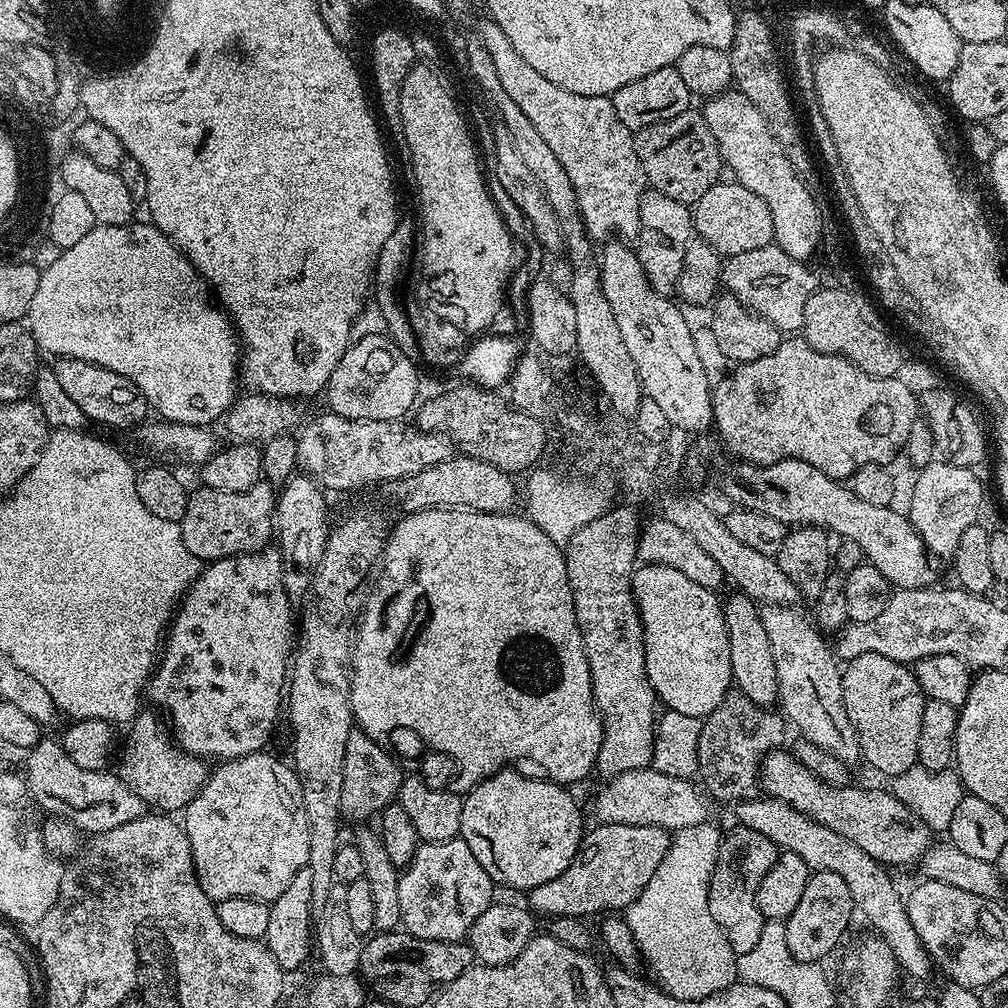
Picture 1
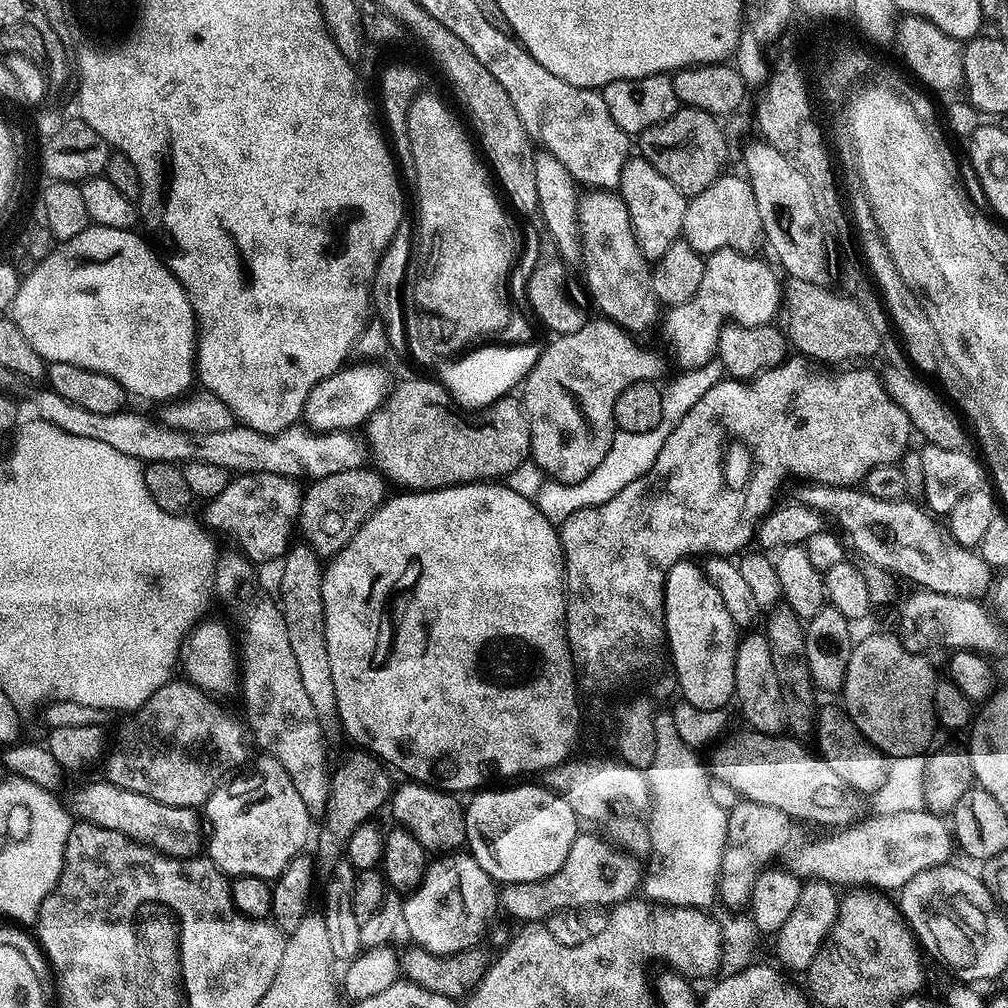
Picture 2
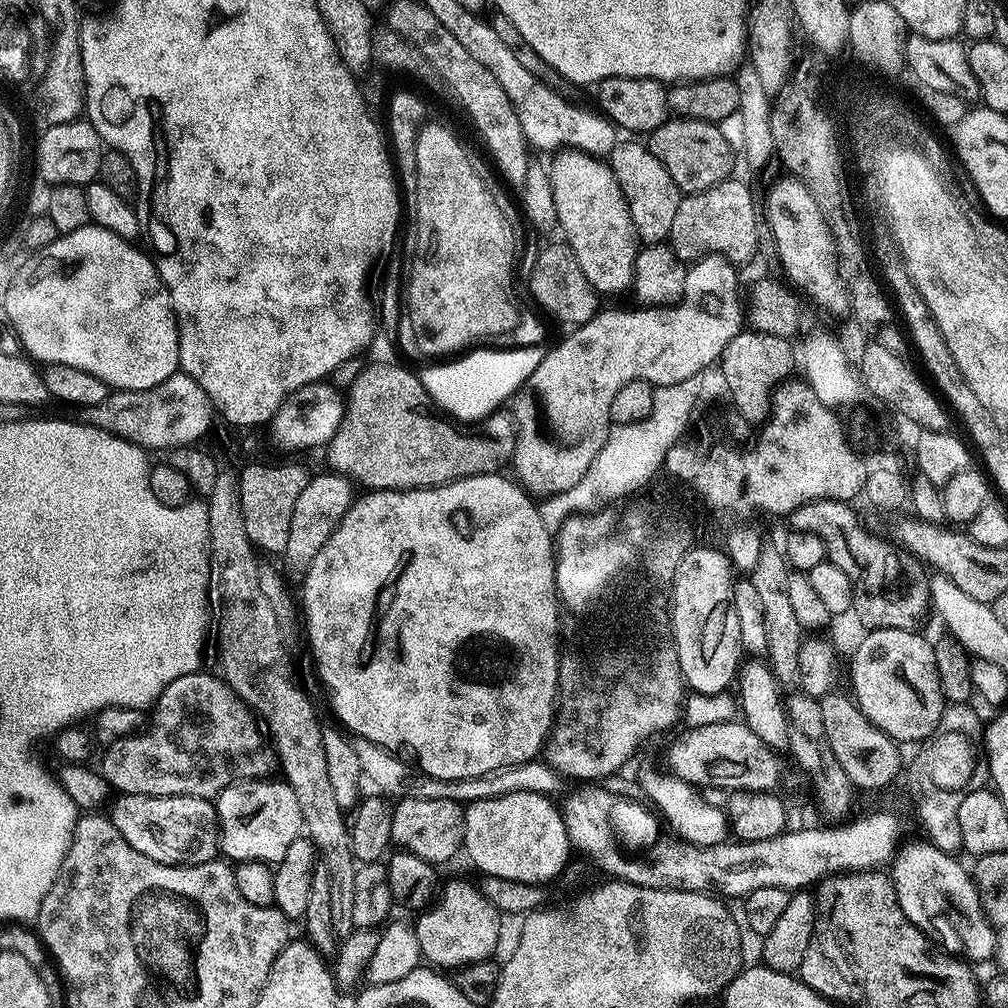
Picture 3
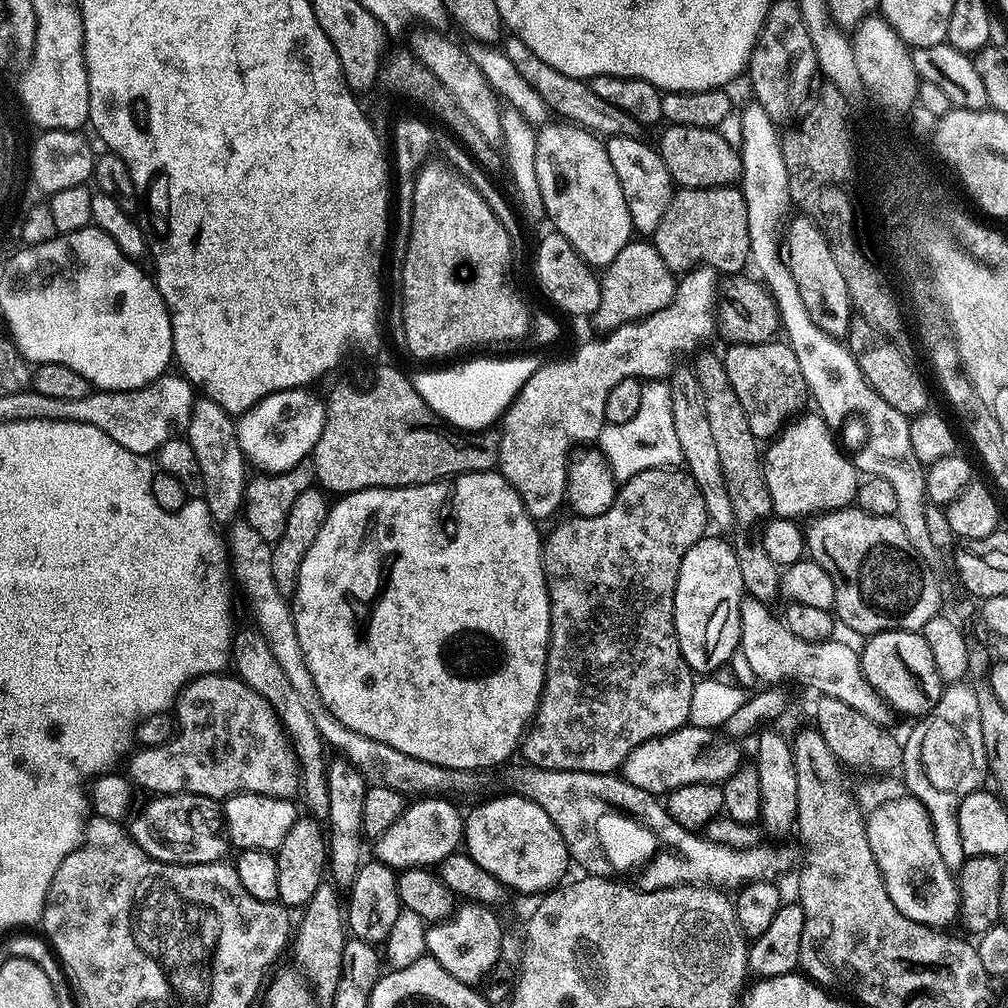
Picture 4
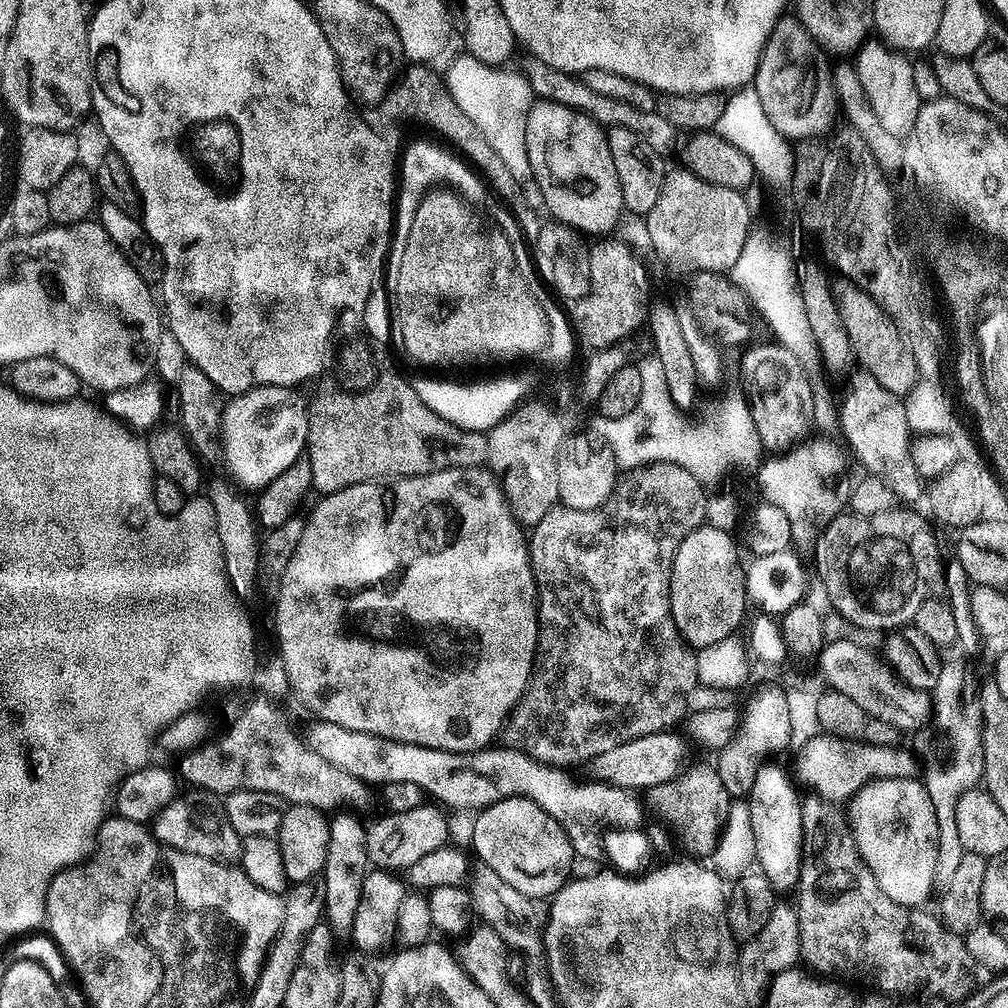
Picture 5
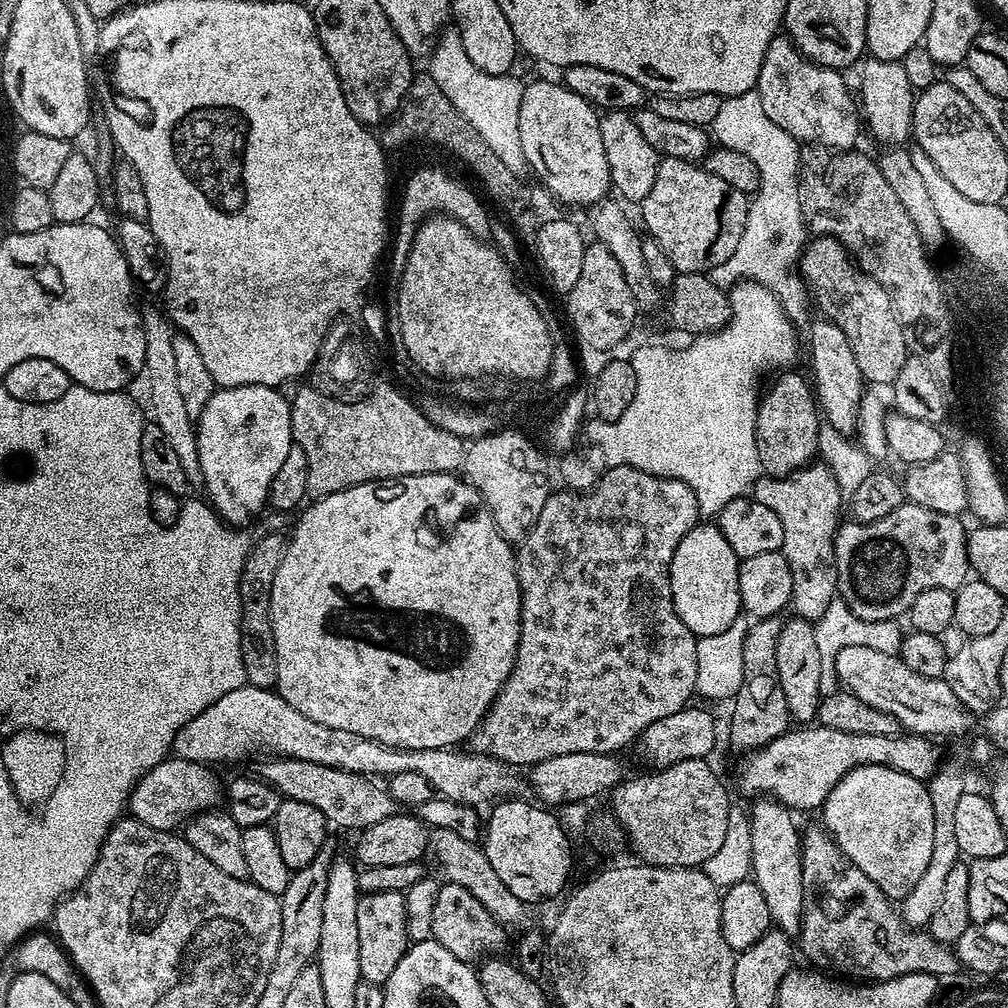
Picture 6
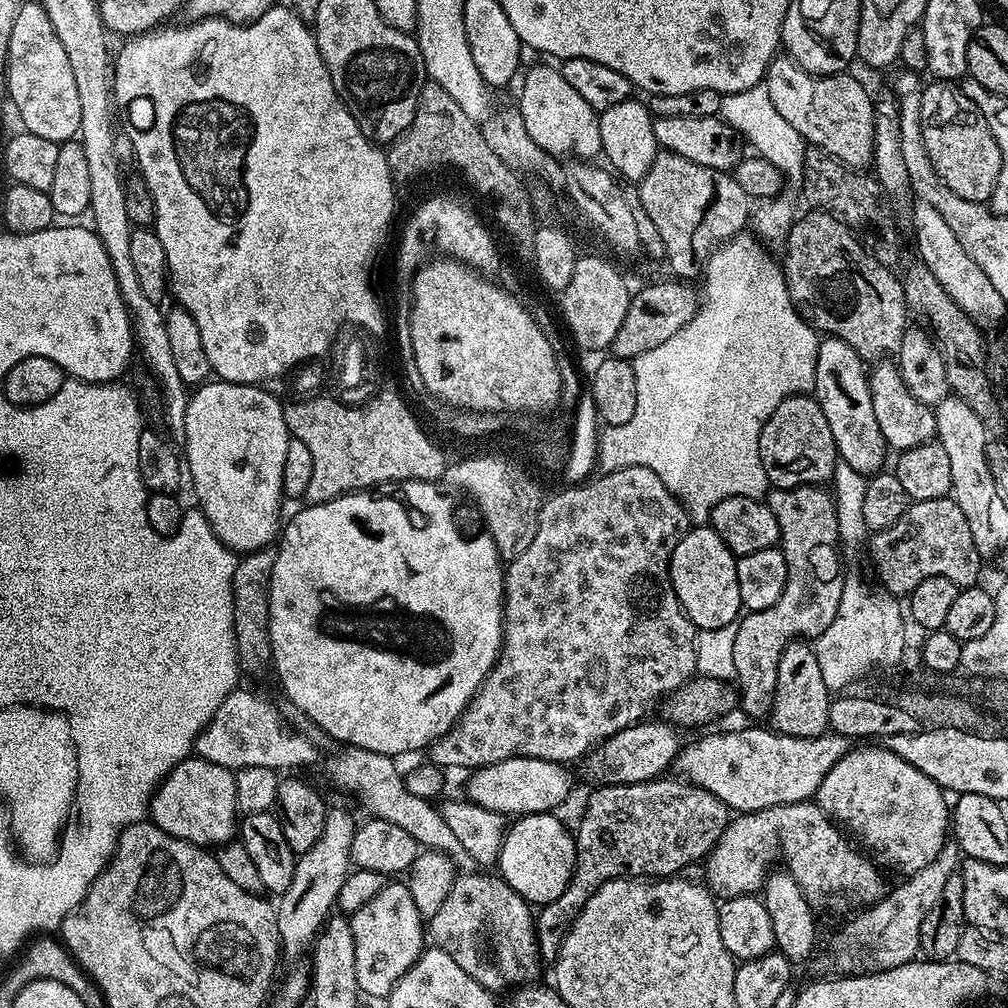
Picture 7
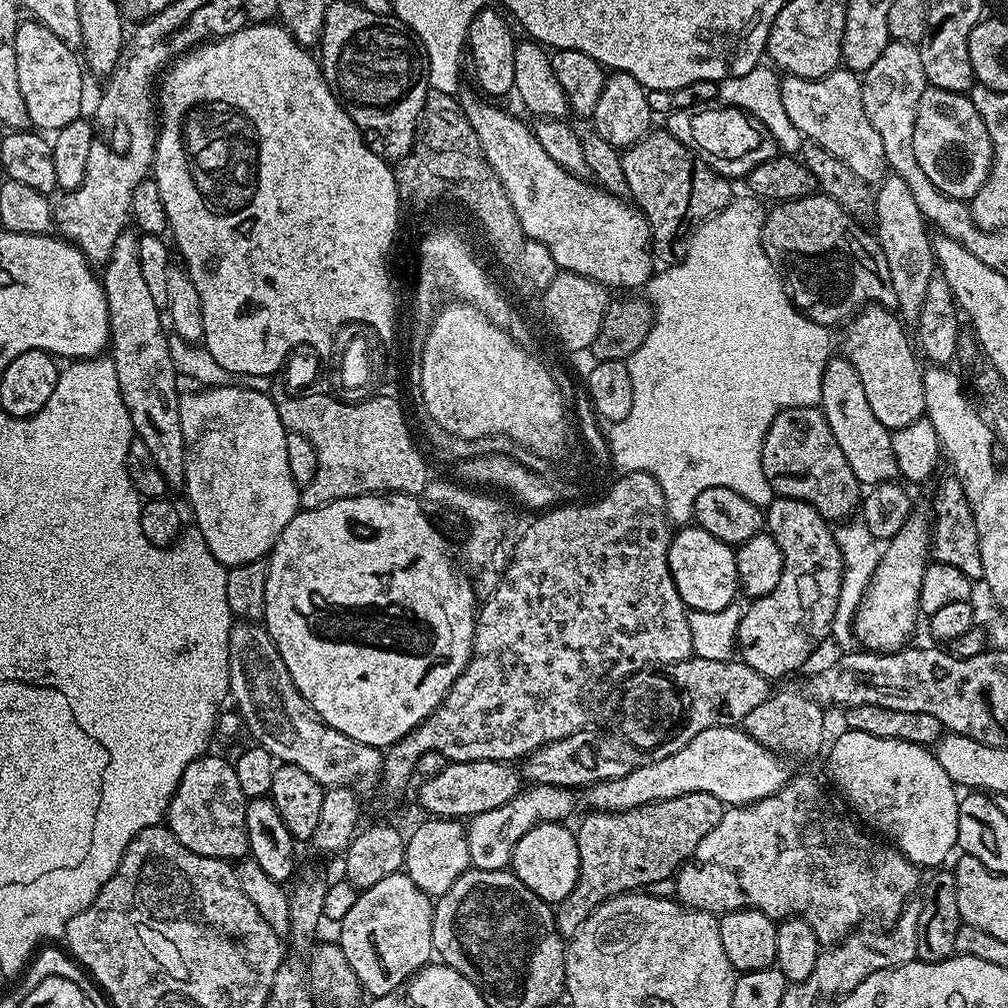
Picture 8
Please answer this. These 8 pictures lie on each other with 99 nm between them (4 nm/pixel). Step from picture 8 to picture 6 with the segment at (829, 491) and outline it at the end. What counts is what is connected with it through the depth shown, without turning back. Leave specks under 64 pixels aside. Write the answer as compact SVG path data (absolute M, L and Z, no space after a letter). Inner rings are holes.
M784 370L759 397L756 410L756 445L760 467L769 477L789 476L800 468L807 468L820 451L822 412L816 401L813 385L796 370Z

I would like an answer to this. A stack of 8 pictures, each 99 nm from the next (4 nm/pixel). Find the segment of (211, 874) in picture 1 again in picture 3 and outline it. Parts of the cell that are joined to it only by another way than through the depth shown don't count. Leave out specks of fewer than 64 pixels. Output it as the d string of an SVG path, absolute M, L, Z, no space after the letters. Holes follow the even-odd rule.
M277 778L237 779L230 783L216 796L216 819L220 826L219 851L229 856L232 862L245 862L256 860L259 864L275 866L286 858L286 850L290 850L290 842L301 839L305 831L302 810L298 810L298 798L294 798L294 790L287 780Z

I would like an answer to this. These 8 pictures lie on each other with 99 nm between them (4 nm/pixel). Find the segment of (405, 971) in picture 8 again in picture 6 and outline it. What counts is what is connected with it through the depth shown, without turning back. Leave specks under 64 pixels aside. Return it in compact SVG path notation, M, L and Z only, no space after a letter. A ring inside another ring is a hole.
M365 892L358 902L358 962L365 984L383 984L394 974L394 966L407 954L410 941L406 930L404 892Z

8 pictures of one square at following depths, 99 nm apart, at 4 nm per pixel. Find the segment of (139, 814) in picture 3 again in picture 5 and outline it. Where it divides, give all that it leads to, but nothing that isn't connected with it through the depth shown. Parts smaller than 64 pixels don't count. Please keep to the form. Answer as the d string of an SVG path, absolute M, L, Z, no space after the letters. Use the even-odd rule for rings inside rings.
M188 790L185 796L177 795L151 821L150 832L160 845L182 854L192 854L198 858L216 860L219 864L231 865L235 865L240 858L242 838L224 816L221 797L210 792Z

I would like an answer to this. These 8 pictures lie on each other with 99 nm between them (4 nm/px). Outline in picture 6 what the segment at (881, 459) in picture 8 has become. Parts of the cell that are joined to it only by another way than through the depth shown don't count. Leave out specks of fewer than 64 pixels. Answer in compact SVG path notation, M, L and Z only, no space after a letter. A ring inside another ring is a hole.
M823 318L814 320L808 332L808 348L812 351L810 380L814 385L816 401L823 419L843 436L851 437L860 427L860 403L866 394L866 381L862 370L858 370L858 361L854 358L854 350L850 350L850 342L846 342L846 334L842 334L834 322Z

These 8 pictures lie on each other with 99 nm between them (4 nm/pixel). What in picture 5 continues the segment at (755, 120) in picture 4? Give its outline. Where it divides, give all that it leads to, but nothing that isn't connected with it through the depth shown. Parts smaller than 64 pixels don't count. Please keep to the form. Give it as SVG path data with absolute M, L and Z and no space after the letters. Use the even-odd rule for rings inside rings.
M856 370L844 392L844 401L840 400L838 404L838 428L839 431L844 431L849 444L847 447L850 452L852 447L853 454L864 467L863 471L882 478L886 486L894 490L897 501L912 506L920 496L922 477L912 461L914 440L906 422L904 400L890 394L890 390L878 386L878 382L869 372Z

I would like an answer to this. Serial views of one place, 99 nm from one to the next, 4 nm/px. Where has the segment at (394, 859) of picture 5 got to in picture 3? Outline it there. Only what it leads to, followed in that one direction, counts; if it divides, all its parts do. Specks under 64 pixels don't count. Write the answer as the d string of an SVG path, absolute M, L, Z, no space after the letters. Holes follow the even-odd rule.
M446 798L397 799L392 809L392 844L418 854L426 862L441 866L464 846L465 805Z

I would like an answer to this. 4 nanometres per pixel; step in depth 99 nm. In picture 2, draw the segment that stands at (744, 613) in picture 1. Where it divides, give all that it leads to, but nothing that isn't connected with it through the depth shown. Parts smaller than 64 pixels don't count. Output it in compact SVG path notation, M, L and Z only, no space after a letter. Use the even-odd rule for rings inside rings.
M763 631L739 637L734 658L734 686L736 687L735 703L737 705L740 703L740 712L744 715L749 729L776 734L785 727L786 693L774 670L770 642Z

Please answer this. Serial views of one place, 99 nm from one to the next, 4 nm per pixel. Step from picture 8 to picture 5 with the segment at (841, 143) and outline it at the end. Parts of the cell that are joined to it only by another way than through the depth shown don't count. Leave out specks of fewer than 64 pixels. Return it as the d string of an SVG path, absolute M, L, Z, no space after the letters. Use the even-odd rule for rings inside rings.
M795 14L781 16L774 30L770 30L770 38L766 38L766 46L756 67L754 86L758 90L758 98L762 101L766 118L770 118L774 130L787 136L789 141L807 142L823 137L833 127L832 122L836 116L838 118L838 101L836 91L832 89L832 73L827 58L829 59L825 49L816 43L815 38L808 33L806 26L802 26L799 16Z

